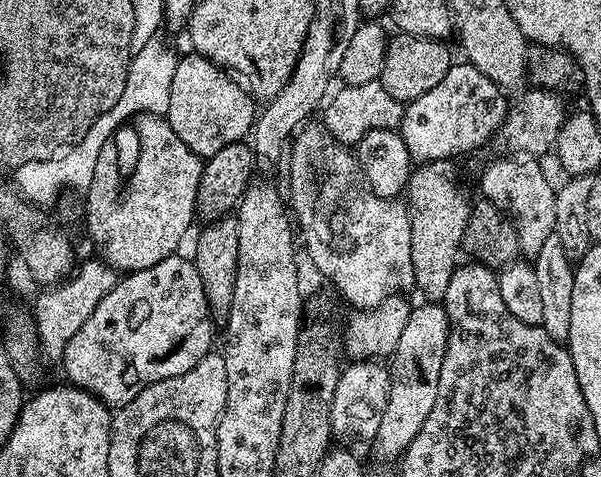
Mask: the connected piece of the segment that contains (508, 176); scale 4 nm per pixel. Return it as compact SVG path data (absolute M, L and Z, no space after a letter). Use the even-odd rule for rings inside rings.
M505 153L504 158L496 158L484 170L484 175L480 178L480 190L487 201L493 202L495 206L507 212L512 221L516 223L518 232L518 244L520 253L525 259L532 260L538 252L542 252L542 244L551 234L556 232L554 224L554 204L556 203L557 187L548 183L548 178L544 175L544 170L540 167L541 159L530 154Z

